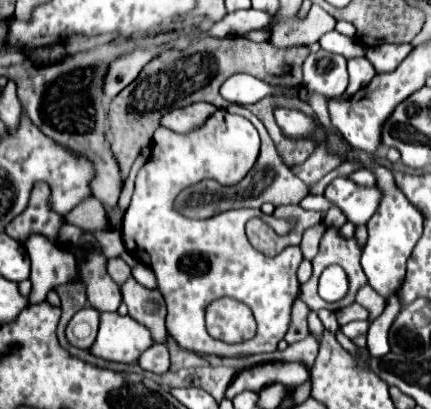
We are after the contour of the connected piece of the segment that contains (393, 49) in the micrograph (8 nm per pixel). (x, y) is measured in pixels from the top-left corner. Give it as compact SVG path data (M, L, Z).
M379 44L377 48L367 50L367 58L377 72L387 72L406 58L413 48L415 46L411 44Z

